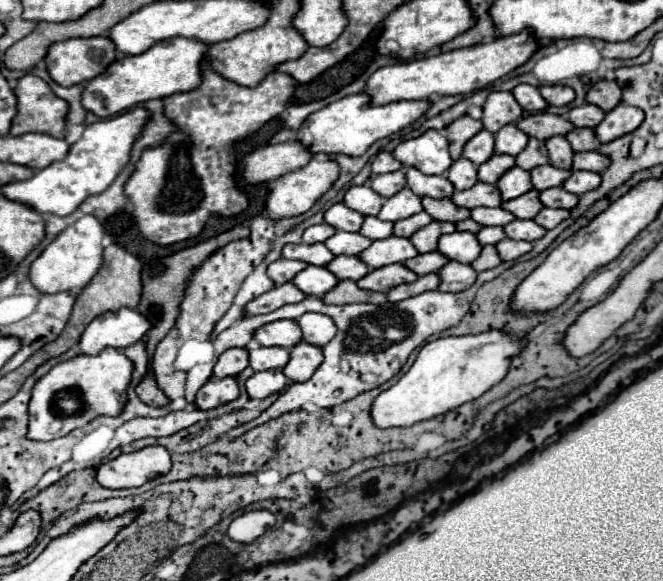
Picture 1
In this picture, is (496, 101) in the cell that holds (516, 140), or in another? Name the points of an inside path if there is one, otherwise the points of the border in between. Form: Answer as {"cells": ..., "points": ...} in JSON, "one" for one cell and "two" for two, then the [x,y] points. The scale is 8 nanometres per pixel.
{"cells":"two","points":[[494,135],[501,128],[503,128],[503,126],[506,126],[507,124],[516,124]]}

